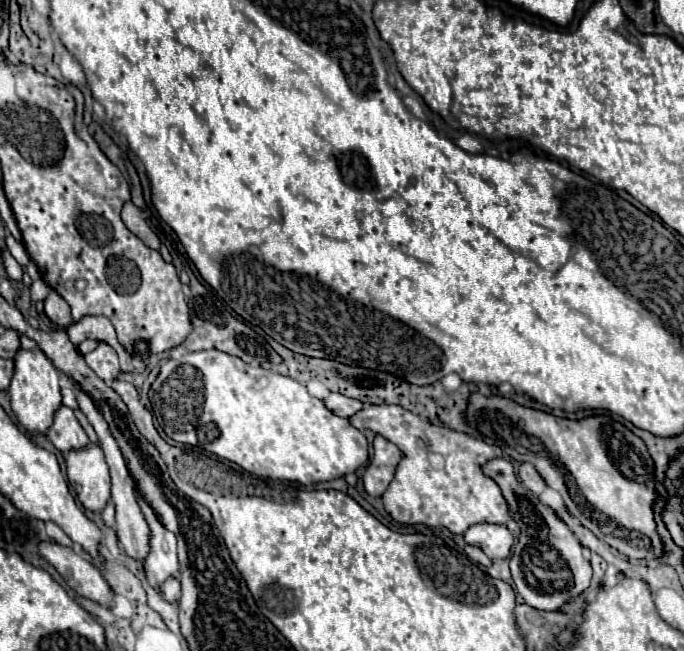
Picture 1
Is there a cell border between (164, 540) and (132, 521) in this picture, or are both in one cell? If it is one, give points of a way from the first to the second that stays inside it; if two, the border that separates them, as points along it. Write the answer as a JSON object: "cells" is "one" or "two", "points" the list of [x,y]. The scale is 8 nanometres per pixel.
{"cells":"two","points":[[139,495],[137,501],[149,528],[148,546],[150,547],[150,551],[141,565]]}

